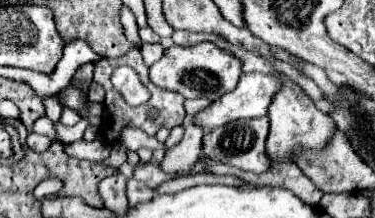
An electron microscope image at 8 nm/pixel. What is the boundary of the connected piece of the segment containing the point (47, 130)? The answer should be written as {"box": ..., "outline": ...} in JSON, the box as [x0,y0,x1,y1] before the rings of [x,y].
{"box":[32,118,55,140],"outline":[[[38,118],[33,122],[32,132],[39,132],[39,134],[47,134],[47,136],[51,136],[53,140],[55,140],[55,132],[53,132],[53,124],[49,122],[49,118]]]}

